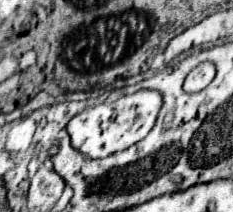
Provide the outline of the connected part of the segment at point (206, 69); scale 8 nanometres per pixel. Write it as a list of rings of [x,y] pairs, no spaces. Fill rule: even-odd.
[[[204,62],[198,67],[194,67],[184,81],[184,91],[198,93],[198,91],[206,89],[206,85],[210,85],[210,81],[214,79],[214,73],[216,73],[216,69],[212,63]]]

